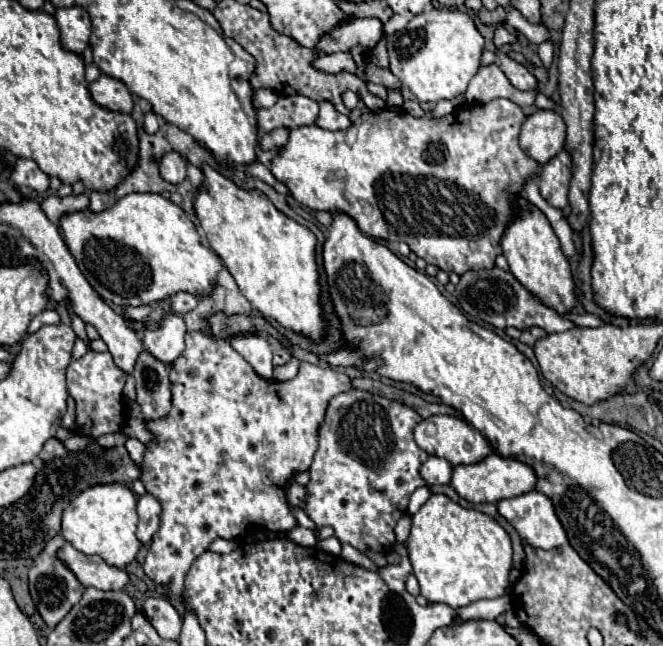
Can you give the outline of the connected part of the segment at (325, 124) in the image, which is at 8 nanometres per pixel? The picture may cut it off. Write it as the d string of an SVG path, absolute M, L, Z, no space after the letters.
M320 101L318 103L320 113L316 119L316 125L322 129L330 129L330 131L338 131L338 129L348 129L350 127L350 119L342 113L336 111L336 107L328 101Z

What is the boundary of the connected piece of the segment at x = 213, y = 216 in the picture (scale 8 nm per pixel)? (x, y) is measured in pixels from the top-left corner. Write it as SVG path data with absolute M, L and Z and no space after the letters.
M202 165L204 183L196 191L194 211L198 217L200 227L206 233L210 247L218 253L224 261L226 269L238 283L242 295L250 301L252 309L260 311L264 317L276 319L282 327L292 331L302 331L312 341L320 341L326 329L320 309L320 285L318 285L318 267L316 267L316 237L304 225L292 221L284 213L280 213L262 193L258 191L244 191L236 187L230 179L214 171L210 165Z

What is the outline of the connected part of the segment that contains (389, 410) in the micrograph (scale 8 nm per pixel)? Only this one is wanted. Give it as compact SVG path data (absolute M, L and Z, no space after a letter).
M360 389L340 393L330 401L318 433L318 451L308 469L310 481L304 487L306 501L302 511L314 521L316 529L332 527L340 543L352 545L360 553L390 551L390 547L396 543L394 527L404 517L410 495L418 487L426 485L420 475L420 467L428 459L428 453L422 451L414 441L414 427L420 421L422 417L412 407Z

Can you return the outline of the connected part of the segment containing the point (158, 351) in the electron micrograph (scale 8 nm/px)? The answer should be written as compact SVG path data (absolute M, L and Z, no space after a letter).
M168 315L160 321L160 327L144 331L142 343L144 349L150 351L160 363L172 365L184 351L184 335L186 335L184 319L178 315Z

